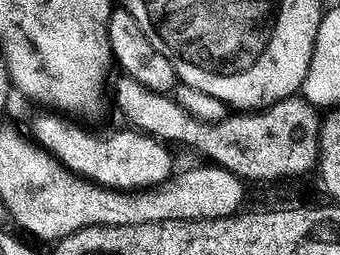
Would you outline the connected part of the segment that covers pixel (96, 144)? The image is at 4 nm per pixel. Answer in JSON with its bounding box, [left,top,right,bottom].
[32,114,174,190]

